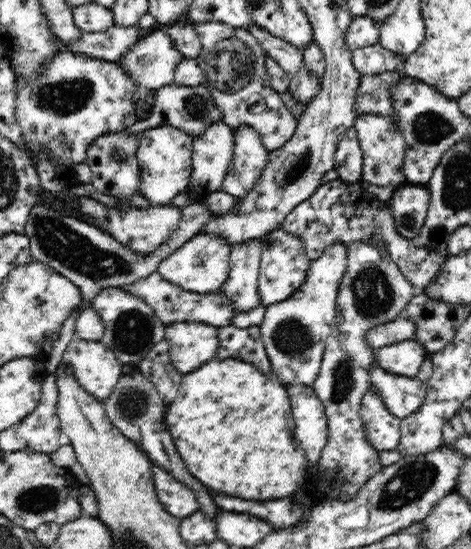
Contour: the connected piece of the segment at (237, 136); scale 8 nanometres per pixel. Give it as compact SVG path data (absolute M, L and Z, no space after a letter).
M252 127L234 129L234 139L232 162L226 170L222 190L236 198L244 198L260 180L269 161L269 151Z

